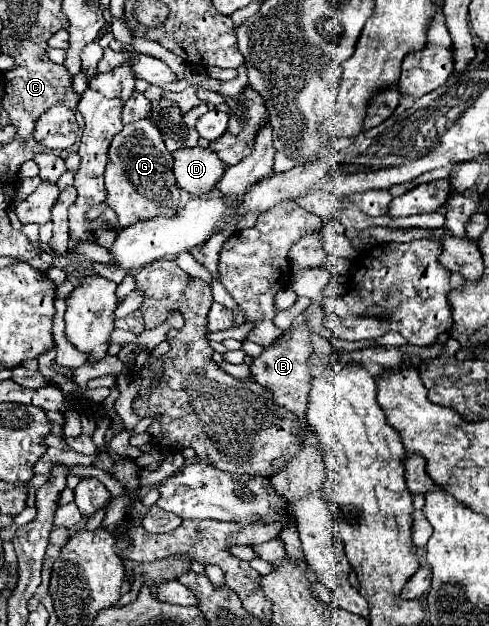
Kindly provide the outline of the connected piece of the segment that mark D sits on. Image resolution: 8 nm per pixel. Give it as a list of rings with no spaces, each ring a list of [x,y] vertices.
[[[178,149],[172,157],[178,187],[192,195],[210,193],[226,171],[224,161],[212,149]]]

